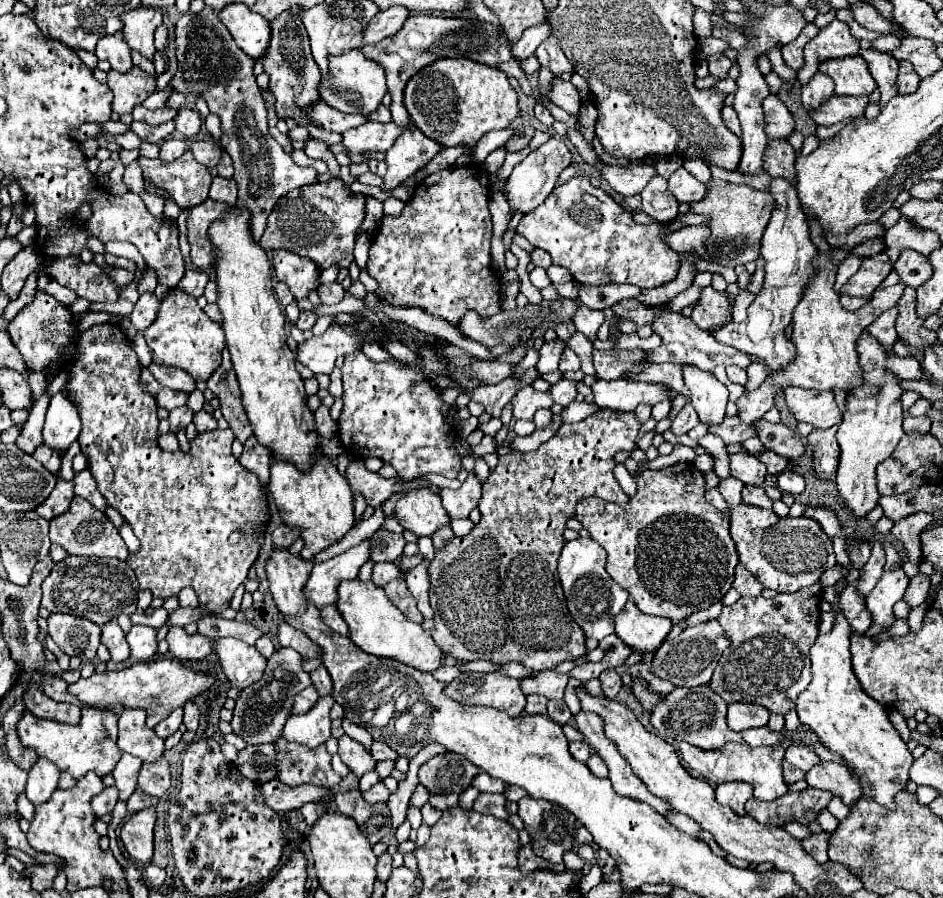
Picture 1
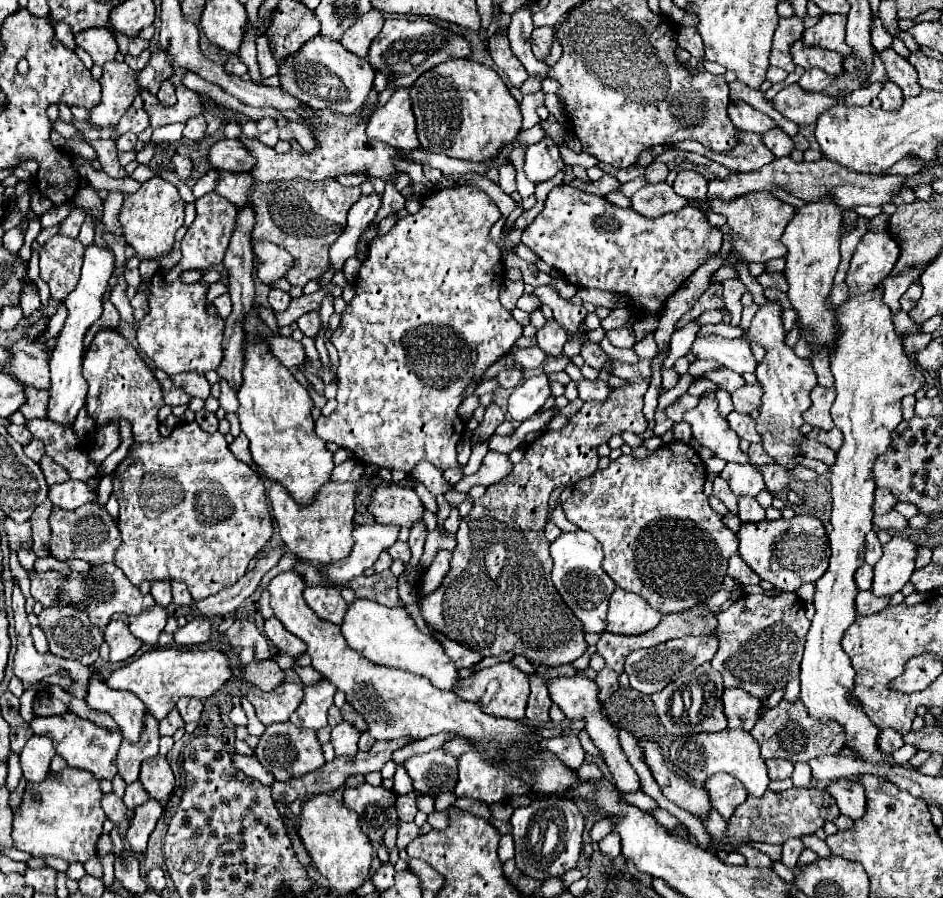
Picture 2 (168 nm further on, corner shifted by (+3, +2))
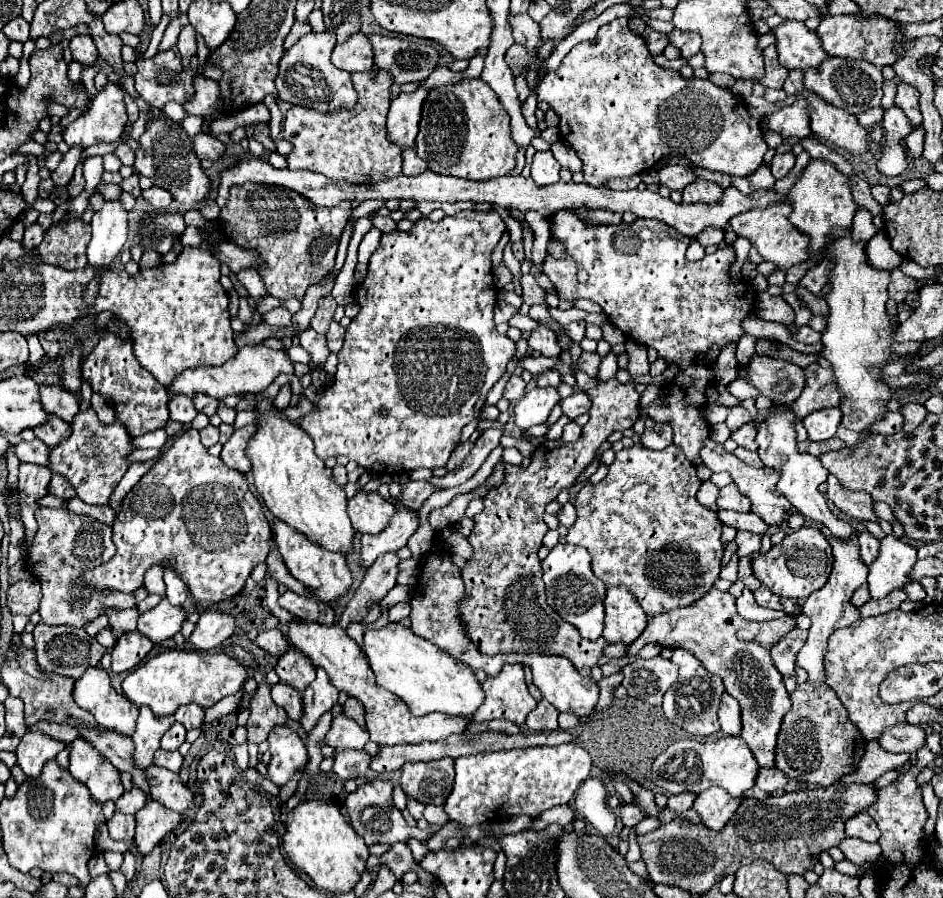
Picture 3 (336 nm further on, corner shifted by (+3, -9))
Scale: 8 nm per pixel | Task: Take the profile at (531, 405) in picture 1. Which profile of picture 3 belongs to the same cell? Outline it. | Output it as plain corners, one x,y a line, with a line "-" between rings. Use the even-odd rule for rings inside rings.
537,387
531,389
529,393
525,393
525,397
521,401
517,401
515,405
515,425
519,429
529,429
533,425
545,423
551,409
555,407
555,403
559,403
559,393
555,387

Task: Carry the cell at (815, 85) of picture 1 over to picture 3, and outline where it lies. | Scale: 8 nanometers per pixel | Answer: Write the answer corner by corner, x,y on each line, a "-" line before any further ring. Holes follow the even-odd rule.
827,57
823,67
817,71
807,71
805,73
805,89
819,95
823,101
835,105
837,109
845,109
853,115
867,111
875,105
881,103
883,91
881,91
881,69
871,65
869,61
847,61
847,59
837,59
837,57

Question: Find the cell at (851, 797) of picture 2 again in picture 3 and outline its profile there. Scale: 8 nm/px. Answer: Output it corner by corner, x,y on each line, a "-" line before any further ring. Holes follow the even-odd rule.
861,811
861,813
853,815
851,819
847,819
845,821
845,833
849,837
859,837
859,839
865,839
871,843
875,843
879,839
877,823
869,817
867,811

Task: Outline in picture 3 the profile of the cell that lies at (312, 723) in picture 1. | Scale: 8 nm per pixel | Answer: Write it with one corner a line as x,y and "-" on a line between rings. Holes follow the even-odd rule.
317,669
317,679
305,689
303,693
303,715
297,721
303,731
311,731
323,713
331,711
331,707
337,703
339,691
329,683
329,677
325,671

